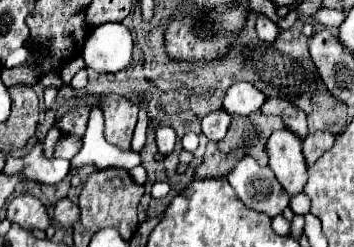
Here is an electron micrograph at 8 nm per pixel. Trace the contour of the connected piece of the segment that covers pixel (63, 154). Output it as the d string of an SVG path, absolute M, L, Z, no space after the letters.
M67 136L67 138L61 138L57 142L57 148L55 148L55 156L57 158L65 158L65 160L71 160L81 148L81 140L73 140L73 136Z

